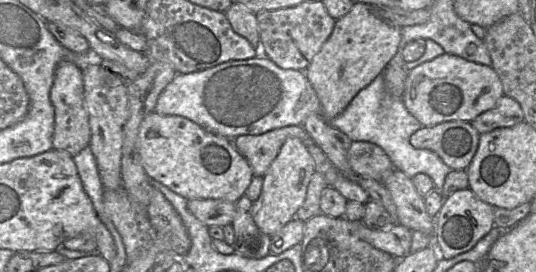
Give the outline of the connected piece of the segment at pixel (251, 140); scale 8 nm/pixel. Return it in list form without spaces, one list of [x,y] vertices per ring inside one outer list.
[[[299,125],[273,129],[260,135],[241,135],[233,143],[249,163],[253,174],[264,177],[285,140],[290,137],[300,139],[306,146],[313,140],[305,128]]]

